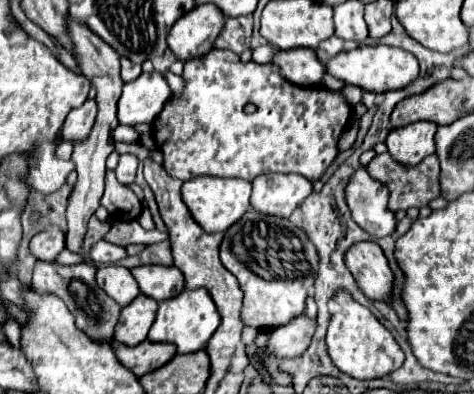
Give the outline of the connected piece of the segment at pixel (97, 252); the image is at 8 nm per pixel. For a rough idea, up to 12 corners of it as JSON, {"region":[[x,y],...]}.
{"region":[[99,242],[91,248],[93,262],[113,264],[127,258],[123,246]]}

